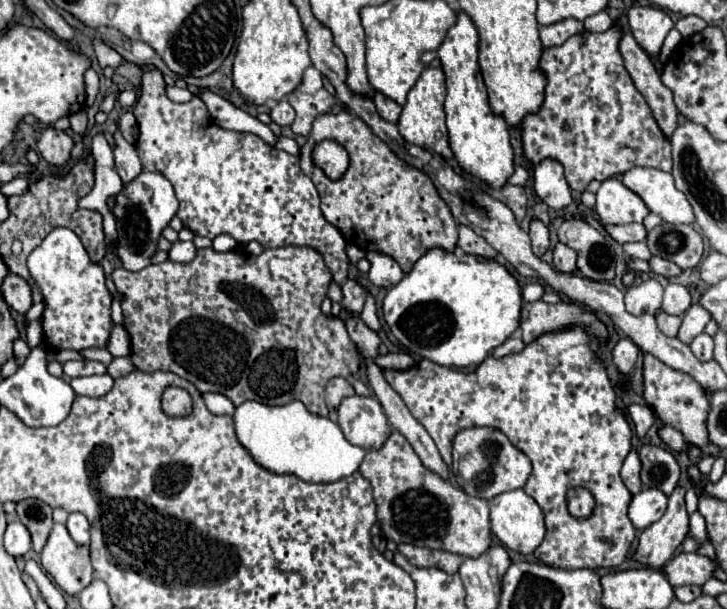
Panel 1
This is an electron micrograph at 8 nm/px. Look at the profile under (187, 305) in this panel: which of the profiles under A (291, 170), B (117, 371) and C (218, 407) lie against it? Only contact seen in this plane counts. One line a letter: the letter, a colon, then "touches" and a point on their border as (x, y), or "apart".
A: touches (312, 249)
B: touches (132, 363)
C: touches (222, 395)

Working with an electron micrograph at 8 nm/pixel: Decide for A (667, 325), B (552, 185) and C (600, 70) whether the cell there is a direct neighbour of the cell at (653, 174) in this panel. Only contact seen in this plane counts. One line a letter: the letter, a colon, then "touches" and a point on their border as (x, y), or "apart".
A: apart
B: apart
C: touches (645, 166)

